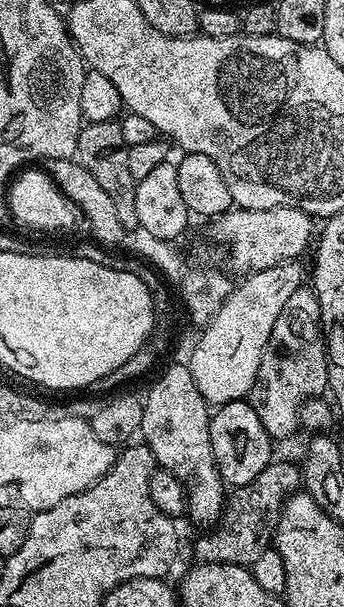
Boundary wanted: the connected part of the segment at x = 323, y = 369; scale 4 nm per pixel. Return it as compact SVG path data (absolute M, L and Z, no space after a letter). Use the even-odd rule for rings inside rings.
M301 286L290 294L286 306L282 306L282 314L278 314L274 321L274 330L254 378L250 403L269 436L273 441L280 442L301 427L299 410L303 404L312 397L323 397L327 388L328 350L320 323L318 298L311 287Z

